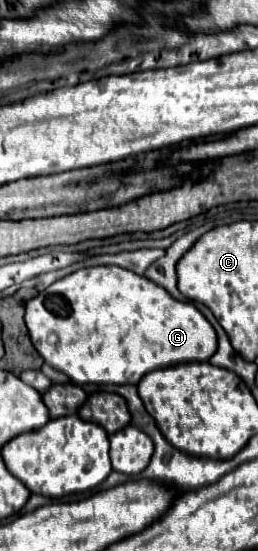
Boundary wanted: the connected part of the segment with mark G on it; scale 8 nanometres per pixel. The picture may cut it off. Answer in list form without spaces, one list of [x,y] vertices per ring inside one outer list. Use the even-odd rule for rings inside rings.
[[[120,266],[82,268],[54,282],[26,302],[24,322],[46,364],[64,372],[76,384],[138,384],[146,372],[182,362],[206,362],[216,352],[216,332],[194,304],[174,300],[146,276]]]

